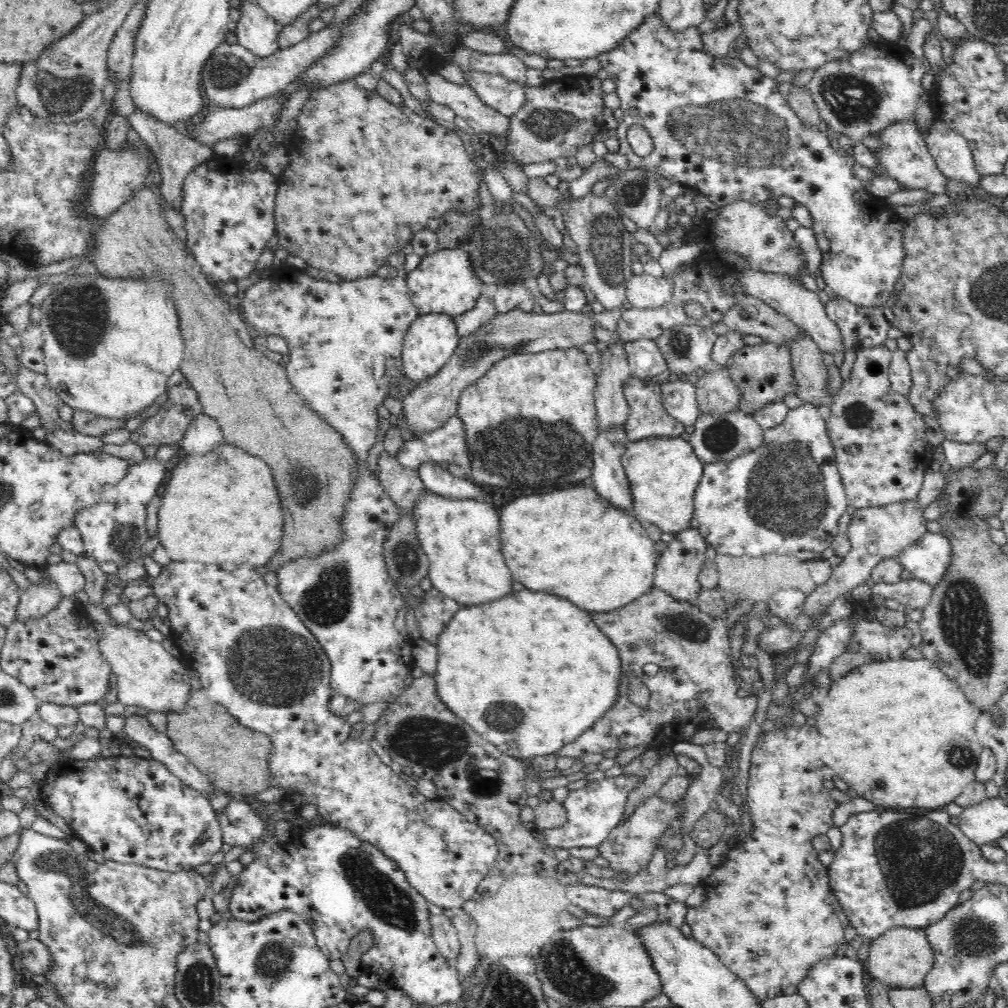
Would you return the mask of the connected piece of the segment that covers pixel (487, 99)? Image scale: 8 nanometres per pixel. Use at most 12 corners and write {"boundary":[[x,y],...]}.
{"boundary":[[467,70],[484,105],[510,118],[526,100],[524,85],[498,73]]}

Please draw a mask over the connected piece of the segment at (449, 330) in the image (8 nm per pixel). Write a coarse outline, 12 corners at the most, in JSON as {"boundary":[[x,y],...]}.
{"boundary":[[419,316],[403,341],[403,376],[419,383],[460,342],[452,318]]}

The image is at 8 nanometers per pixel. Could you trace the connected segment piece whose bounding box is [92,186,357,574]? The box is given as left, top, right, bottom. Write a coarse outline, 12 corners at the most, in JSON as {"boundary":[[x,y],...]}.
{"boundary":[[151,188],[99,222],[101,275],[174,295],[179,370],[284,512],[263,568],[341,537],[357,464],[254,347]]}

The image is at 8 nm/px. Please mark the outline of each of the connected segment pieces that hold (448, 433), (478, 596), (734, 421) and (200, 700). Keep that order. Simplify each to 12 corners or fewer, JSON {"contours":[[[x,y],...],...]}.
{"contours":[[[462,421],[406,441],[396,457],[414,469],[444,461],[469,470]],[[428,489],[408,510],[427,581],[462,607],[512,576],[498,514]],[[744,411],[704,414],[690,444],[706,464],[762,447]],[[203,688],[165,733],[217,791],[270,788],[270,737]]]}

